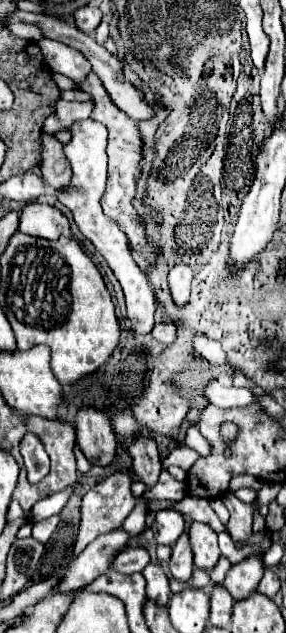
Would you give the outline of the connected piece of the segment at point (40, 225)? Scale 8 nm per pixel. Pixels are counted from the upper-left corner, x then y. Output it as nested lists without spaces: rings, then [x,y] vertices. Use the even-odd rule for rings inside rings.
[[[27,204],[21,212],[19,230],[23,234],[57,240],[59,236],[71,236],[69,220],[53,206],[47,204]]]

